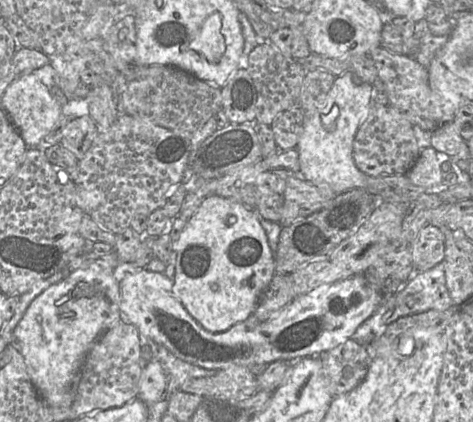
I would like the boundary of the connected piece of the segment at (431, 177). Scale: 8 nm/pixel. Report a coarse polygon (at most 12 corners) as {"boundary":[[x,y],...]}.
{"boundary":[[433,147],[420,150],[407,176],[413,185],[442,184]]}

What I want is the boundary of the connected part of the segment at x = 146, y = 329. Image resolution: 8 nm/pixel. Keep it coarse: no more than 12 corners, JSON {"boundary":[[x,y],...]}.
{"boundary":[[360,274],[264,322],[212,333],[173,281],[119,277],[122,321],[212,370],[294,362],[351,339],[384,297]]}

